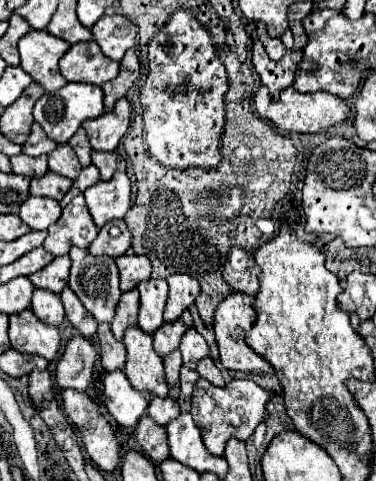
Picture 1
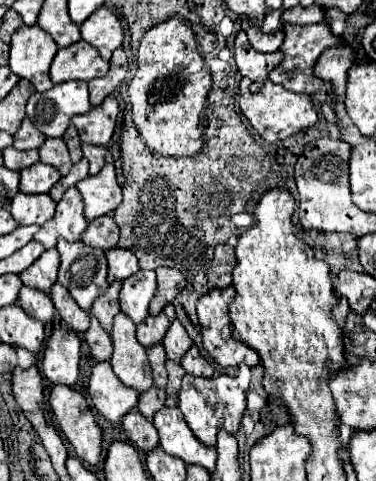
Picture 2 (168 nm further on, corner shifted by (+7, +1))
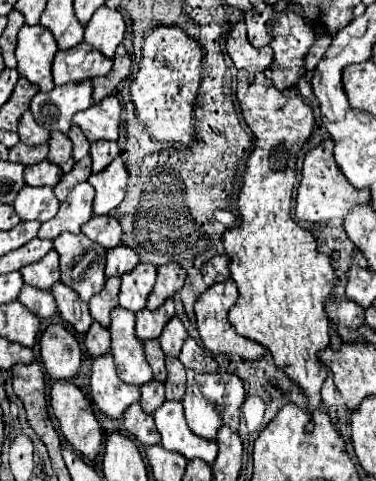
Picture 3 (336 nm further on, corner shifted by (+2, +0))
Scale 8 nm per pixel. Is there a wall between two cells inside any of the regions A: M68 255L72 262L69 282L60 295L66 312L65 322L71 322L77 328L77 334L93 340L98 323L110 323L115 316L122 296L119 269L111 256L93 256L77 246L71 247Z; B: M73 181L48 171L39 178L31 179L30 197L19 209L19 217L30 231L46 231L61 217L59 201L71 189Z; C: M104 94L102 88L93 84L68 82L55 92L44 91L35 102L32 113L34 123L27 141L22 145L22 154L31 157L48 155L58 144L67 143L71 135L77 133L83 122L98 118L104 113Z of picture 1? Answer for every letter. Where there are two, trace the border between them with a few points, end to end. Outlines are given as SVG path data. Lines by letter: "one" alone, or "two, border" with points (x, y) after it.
A: two, border (68, 286), (82, 305), (97, 323)
B: two, border (30, 196), (51, 197), (58, 201)
C: two, border (34, 122), (45, 134), (57, 144)

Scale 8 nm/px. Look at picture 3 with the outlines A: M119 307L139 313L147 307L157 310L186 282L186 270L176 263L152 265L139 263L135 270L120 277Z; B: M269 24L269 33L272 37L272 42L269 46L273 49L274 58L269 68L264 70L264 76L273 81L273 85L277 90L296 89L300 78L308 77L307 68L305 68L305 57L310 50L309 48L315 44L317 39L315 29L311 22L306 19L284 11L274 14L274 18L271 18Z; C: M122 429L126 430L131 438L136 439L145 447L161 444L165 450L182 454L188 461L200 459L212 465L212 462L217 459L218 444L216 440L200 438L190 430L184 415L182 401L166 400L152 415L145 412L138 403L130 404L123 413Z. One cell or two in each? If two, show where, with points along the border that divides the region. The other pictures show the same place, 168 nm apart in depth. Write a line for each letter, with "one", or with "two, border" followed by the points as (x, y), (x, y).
A: two, border (157, 266), (155, 268), (154, 285), (146, 299), (146, 306)
B: one
C: two, border (152, 414), (154, 426), (160, 435), (161, 443)

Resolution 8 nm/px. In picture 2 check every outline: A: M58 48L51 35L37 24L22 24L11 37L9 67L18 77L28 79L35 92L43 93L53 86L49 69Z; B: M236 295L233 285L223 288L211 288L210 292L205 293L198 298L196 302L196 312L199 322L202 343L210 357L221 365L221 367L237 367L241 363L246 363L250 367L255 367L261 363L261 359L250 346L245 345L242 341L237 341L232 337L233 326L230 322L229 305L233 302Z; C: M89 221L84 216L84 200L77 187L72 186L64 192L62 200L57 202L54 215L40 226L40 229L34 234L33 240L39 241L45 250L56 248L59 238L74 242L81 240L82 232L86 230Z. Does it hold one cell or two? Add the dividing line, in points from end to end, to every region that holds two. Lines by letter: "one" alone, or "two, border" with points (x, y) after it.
A: one
B: one
C: one

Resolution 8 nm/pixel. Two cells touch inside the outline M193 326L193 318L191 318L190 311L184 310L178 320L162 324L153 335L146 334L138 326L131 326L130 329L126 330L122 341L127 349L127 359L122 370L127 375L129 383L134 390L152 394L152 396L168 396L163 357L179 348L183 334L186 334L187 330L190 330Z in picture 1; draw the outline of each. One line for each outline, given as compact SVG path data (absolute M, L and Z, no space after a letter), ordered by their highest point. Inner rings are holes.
M184 310L175 322L164 323L152 335L153 346L156 354L166 357L167 354L177 350L181 345L183 334L193 327L193 318L189 310Z
M131 326L122 341L127 349L127 359L122 370L133 389L152 396L167 397L163 357L156 354L152 335L146 334L138 326Z

